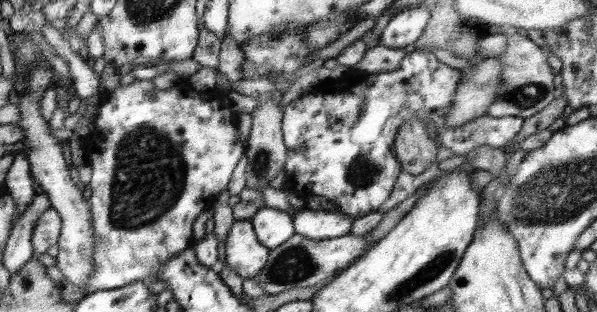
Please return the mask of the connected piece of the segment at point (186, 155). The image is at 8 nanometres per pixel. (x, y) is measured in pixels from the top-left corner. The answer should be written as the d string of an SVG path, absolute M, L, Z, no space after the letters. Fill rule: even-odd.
M137 79L128 86L119 85L112 92L102 93L86 146L92 167L89 184L93 192L90 202L95 225L95 260L89 279L79 287L85 296L134 282L150 282L169 259L190 245L194 221L217 201L216 195L226 189L234 167L244 155L235 117L210 119L216 115L212 101L222 97L226 93L222 95L218 89L198 92L187 81L159 90L153 80Z

